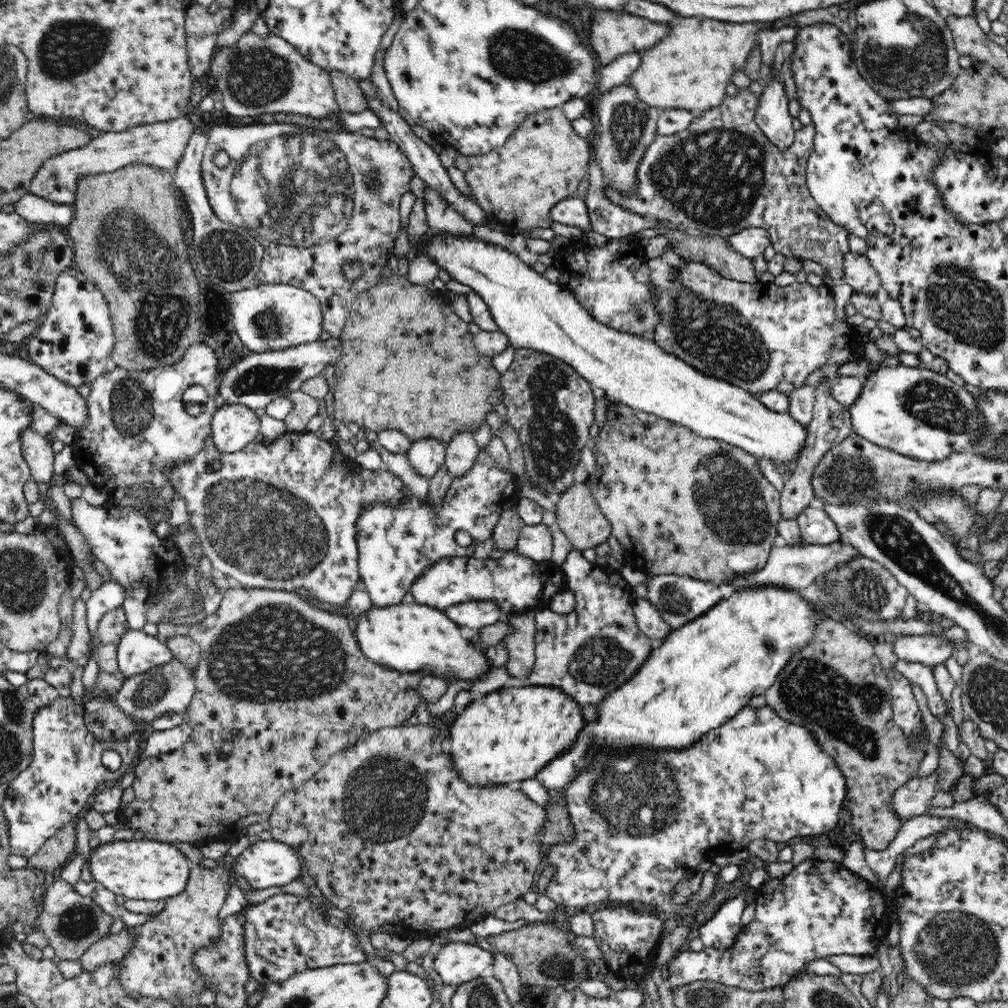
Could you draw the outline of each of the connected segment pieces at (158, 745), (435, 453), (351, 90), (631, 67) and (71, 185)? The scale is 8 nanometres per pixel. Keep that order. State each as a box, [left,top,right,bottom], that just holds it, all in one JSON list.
[[139,723,191,758],[407,438,446,479],[328,69,368,113],[594,52,642,94],[29,116,196,205]]

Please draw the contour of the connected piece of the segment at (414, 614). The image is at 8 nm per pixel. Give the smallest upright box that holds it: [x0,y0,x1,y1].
[354,602,493,680]

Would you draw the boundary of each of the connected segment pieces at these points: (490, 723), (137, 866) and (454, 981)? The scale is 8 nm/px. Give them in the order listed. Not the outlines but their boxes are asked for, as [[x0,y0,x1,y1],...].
[[450,686,587,784],[86,840,190,900],[433,941,493,987]]

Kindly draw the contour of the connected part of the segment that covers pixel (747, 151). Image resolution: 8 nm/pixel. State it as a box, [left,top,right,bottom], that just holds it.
[602,64,850,281]

